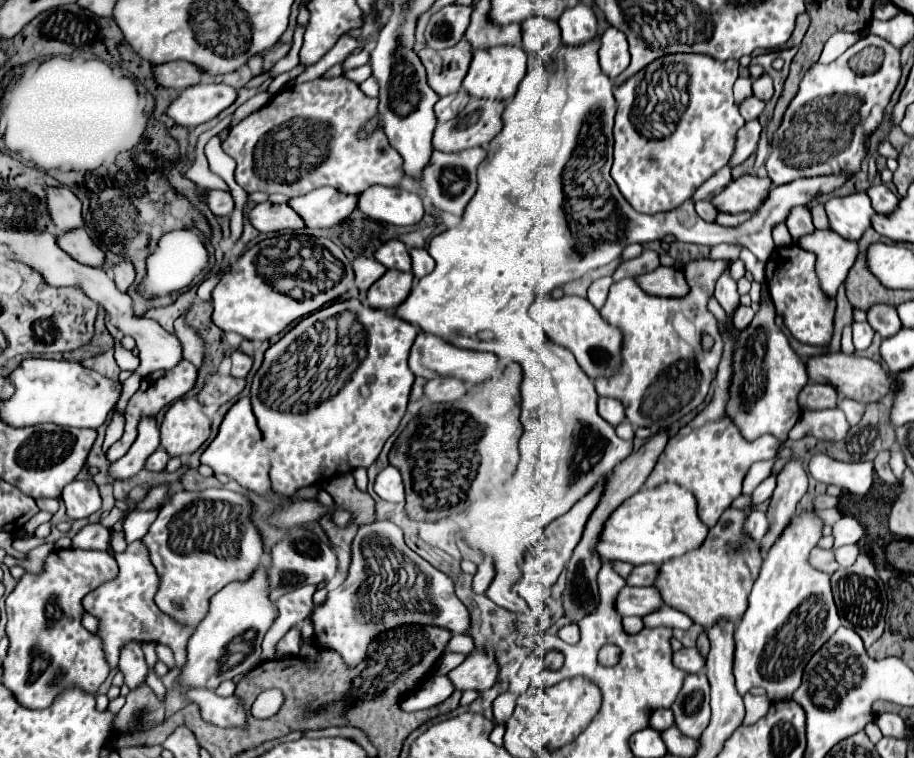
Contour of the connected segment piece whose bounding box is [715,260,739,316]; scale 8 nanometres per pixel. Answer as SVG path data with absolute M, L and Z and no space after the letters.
M727 260L727 268L725 272L719 276L717 280L717 286L715 286L715 298L717 302L725 308L725 312L731 316L731 312L735 310L735 306L739 304L739 294L737 294L737 284L735 280L731 278L729 274L729 268L731 268L731 260Z

